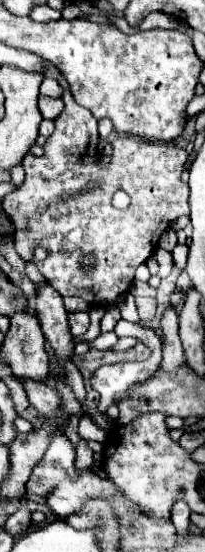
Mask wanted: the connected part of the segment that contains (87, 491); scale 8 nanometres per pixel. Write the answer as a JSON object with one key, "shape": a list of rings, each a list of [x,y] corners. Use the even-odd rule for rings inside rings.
{"shape":[[[55,431],[55,433],[51,433],[51,445],[47,447],[43,459],[39,461],[39,465],[35,465],[35,469],[27,481],[27,493],[37,493],[37,495],[49,493],[47,495],[49,507],[61,519],[65,519],[67,515],[75,513],[87,497],[111,493],[111,485],[107,485],[107,481],[103,481],[101,477],[93,475],[91,469],[77,473],[75,471],[75,447],[69,443],[69,439],[63,435],[63,431]]]}

